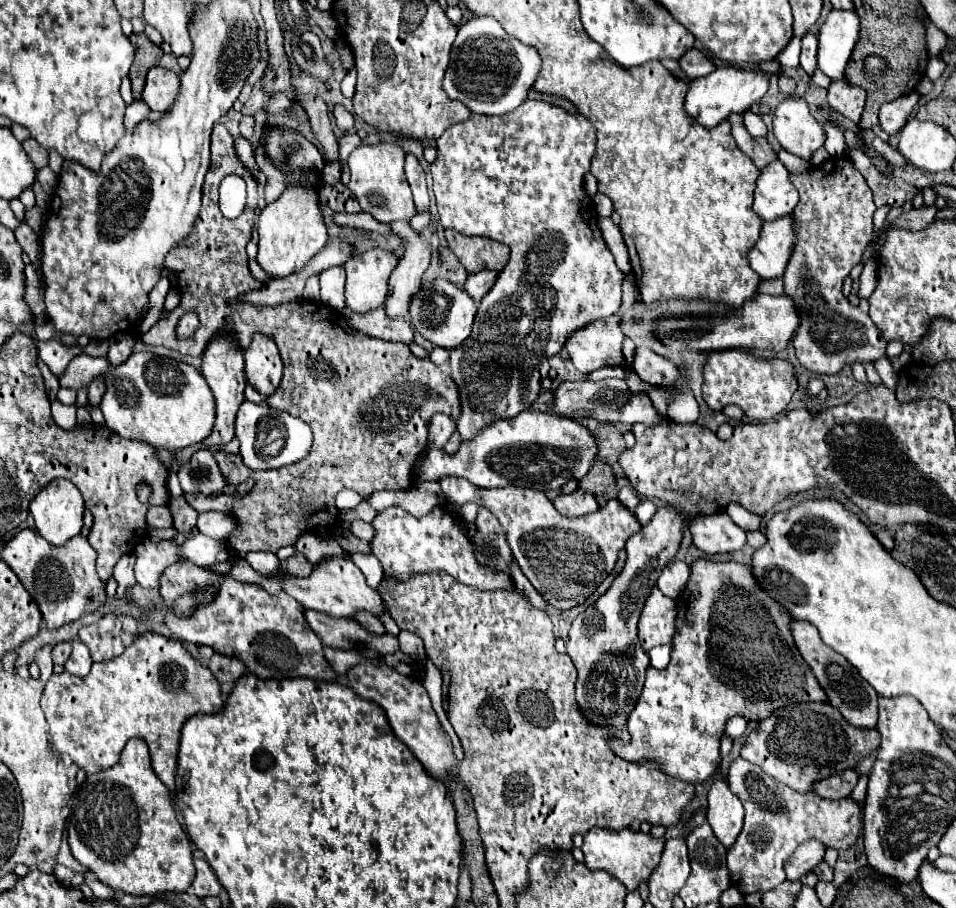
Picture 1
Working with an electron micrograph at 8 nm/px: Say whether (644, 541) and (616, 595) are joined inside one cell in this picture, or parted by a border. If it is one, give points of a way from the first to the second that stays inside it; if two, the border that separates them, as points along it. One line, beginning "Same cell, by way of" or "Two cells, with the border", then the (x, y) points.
Same cell, by way of (633, 569)

